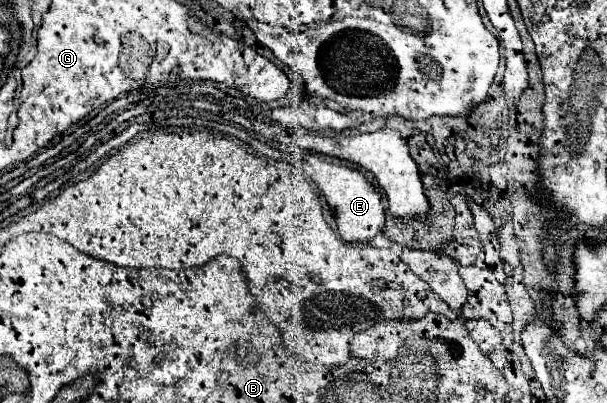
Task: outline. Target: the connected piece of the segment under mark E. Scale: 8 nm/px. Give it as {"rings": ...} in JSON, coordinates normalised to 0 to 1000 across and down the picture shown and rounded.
{"rings":[[[534,395],[534,469],[527,469],[554,538],[557,578],[567,598],[577,603],[606,603],[626,573],[633,573],[633,514],[626,479],[613,464],[593,424],[580,424],[560,409],[547,409]]]}

